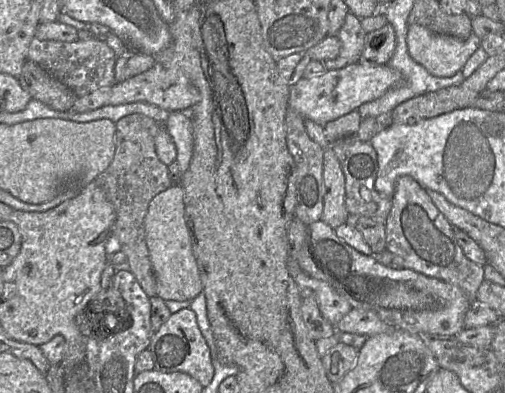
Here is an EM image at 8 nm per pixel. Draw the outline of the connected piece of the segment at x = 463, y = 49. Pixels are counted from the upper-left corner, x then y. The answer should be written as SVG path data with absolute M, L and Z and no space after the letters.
M418 24L408 27L406 42L409 55L430 74L437 77L450 77L462 70L471 55L481 47L481 39L475 33L466 39L459 39L434 33Z

